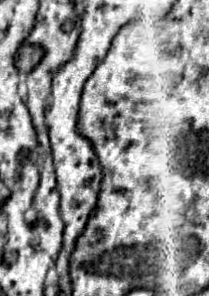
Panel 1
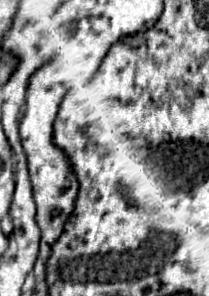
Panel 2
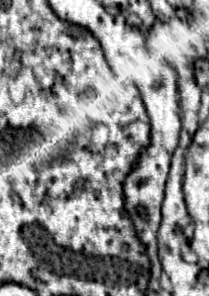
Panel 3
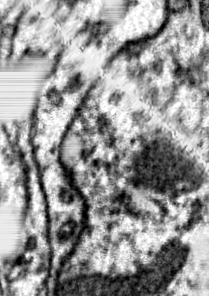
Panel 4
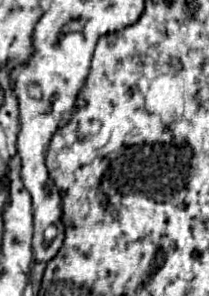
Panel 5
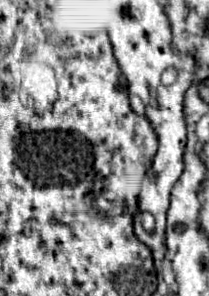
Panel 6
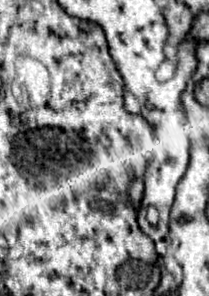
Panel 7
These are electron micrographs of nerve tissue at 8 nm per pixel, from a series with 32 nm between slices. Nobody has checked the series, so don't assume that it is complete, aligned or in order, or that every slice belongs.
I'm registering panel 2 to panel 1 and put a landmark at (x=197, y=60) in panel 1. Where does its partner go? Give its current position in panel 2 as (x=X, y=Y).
(x=182, y=72)

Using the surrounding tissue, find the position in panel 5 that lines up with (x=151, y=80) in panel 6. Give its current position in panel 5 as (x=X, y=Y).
(x=49, y=92)

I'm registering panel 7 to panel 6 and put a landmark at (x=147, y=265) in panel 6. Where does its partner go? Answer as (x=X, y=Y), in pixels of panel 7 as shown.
(x=148, y=258)

